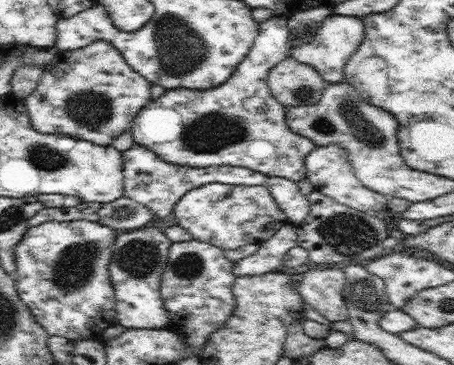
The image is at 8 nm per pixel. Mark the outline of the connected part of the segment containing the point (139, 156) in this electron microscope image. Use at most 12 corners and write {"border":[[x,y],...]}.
{"border":[[135,143],[122,152],[124,196],[166,217],[190,189],[265,185],[232,166],[191,168]]}

